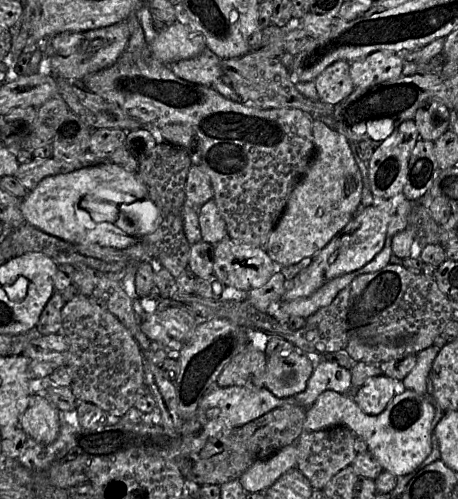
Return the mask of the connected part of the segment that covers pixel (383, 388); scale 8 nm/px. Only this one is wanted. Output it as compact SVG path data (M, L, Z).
M383 374L369 378L356 390L353 399L363 412L379 415L394 398L397 382Z

